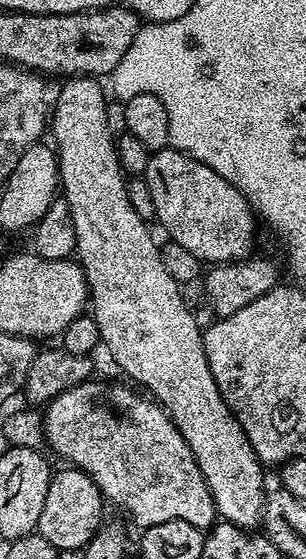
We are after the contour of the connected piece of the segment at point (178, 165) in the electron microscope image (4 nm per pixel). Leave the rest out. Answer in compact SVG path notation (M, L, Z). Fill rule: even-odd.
M169 147L149 156L142 176L154 198L155 220L171 240L186 247L201 263L242 261L253 256L257 214L238 187L226 183L218 171L210 171L198 159Z

